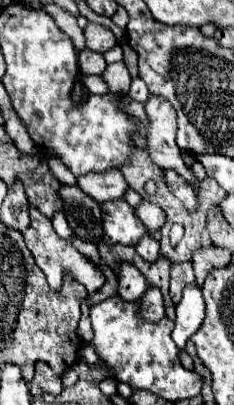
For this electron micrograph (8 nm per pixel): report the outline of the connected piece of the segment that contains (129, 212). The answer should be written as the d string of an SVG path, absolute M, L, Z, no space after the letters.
M125 199L103 203L101 213L103 213L103 227L109 243L135 247L139 239L145 235L145 227L141 219L137 219L135 209Z

